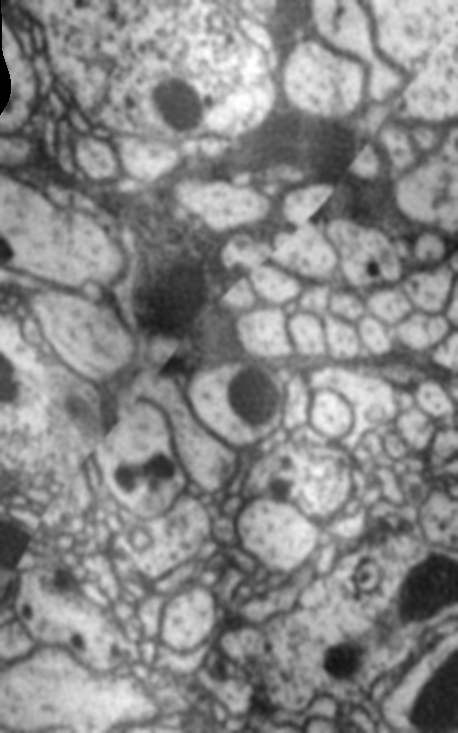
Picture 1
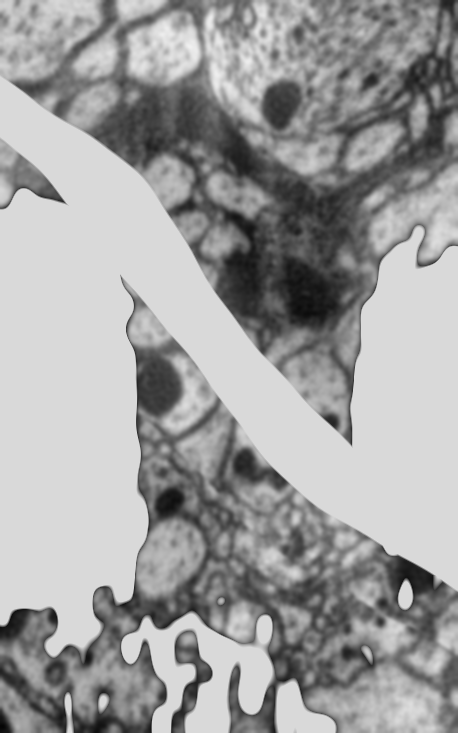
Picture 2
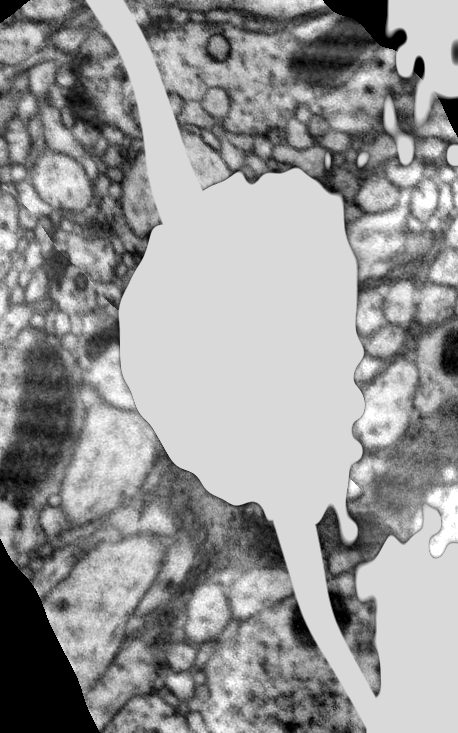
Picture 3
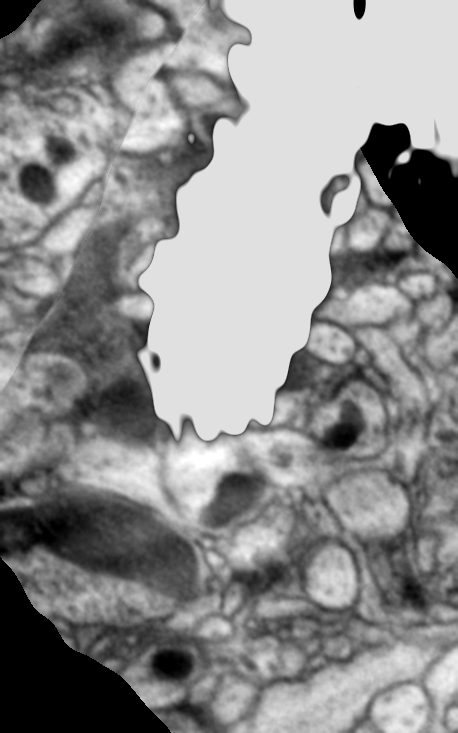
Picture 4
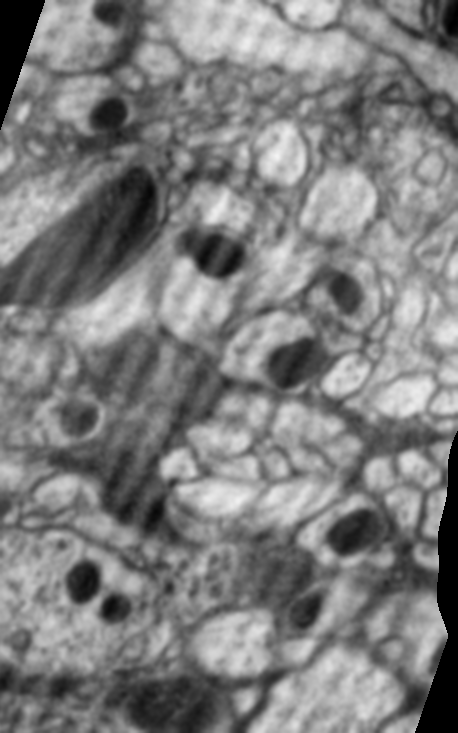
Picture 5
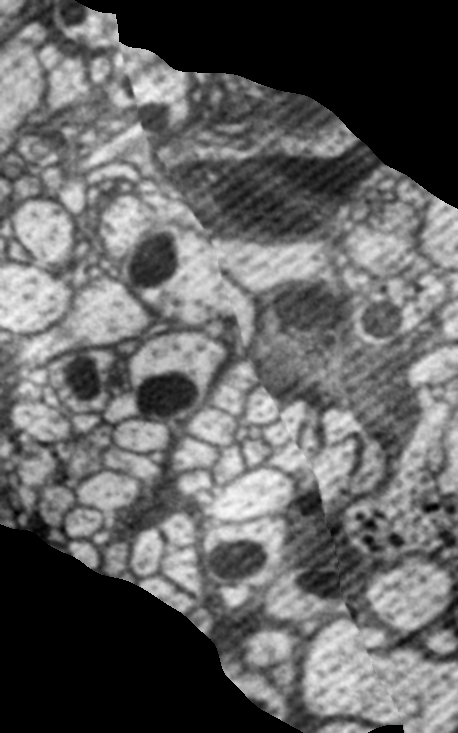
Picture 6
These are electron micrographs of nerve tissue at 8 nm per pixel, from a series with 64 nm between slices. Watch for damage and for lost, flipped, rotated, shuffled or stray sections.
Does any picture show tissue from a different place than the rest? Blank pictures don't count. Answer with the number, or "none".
none

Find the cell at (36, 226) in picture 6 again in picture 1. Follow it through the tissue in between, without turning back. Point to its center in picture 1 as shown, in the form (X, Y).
(189, 618)

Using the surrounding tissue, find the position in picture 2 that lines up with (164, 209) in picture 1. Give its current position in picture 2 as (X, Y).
(299, 203)

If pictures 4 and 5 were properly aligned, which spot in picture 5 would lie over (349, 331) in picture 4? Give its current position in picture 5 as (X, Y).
(369, 381)

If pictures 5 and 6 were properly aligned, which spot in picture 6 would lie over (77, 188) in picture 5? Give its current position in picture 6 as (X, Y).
(228, 148)

